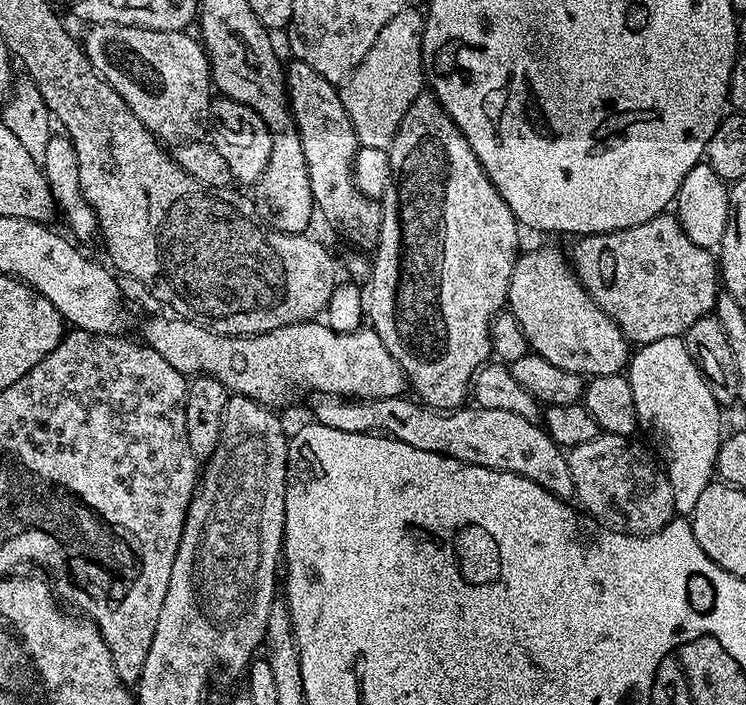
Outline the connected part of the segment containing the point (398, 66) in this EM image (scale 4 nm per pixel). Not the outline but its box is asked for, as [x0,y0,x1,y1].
[342,6,426,148]

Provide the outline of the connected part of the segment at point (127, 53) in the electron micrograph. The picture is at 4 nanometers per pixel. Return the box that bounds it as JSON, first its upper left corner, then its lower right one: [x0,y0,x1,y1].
[82,24,214,142]

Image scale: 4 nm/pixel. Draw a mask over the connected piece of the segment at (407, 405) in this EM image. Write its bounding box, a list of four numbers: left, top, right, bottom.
[315,394,573,498]

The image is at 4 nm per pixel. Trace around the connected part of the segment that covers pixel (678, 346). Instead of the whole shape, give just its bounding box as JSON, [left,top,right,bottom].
[626,337,724,515]

